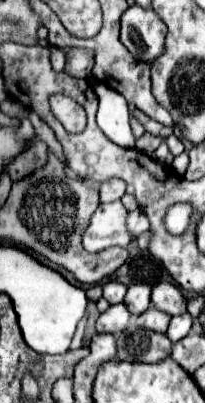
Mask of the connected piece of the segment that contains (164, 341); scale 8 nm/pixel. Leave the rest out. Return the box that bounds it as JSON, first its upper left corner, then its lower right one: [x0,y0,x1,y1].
[115,329,173,363]

